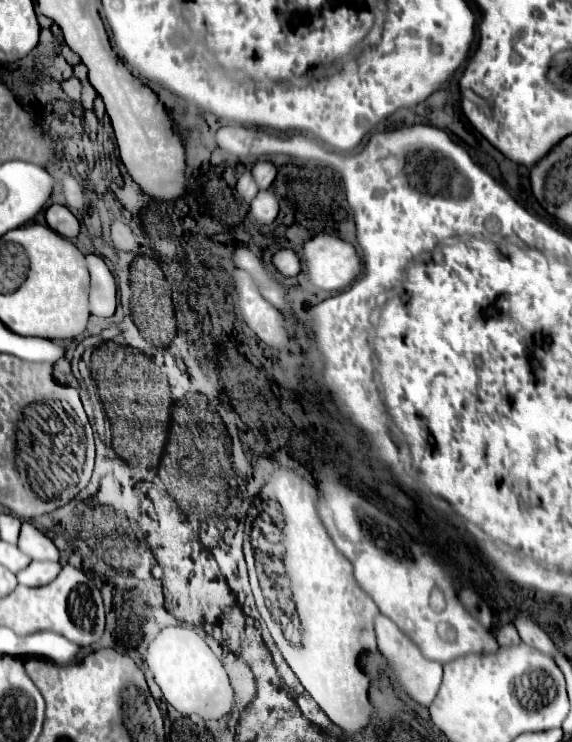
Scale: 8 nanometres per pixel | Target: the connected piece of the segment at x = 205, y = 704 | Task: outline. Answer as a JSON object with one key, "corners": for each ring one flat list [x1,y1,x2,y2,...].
{"corners":[[193,625,170,626,164,628,148,646,146,664,154,674,156,684,162,688,164,698,184,716,198,714,204,720,220,720,228,716,234,706,234,690,230,686,228,674,210,650,202,636,193,630]]}

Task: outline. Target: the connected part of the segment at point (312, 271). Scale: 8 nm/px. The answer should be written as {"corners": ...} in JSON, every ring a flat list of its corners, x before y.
{"corners":[[318,234,308,240,304,244,302,260,308,268,310,282,328,292,344,290,362,272,356,248,336,234]]}

